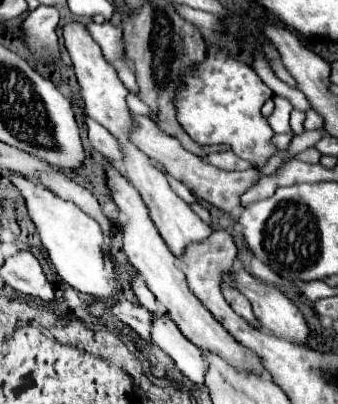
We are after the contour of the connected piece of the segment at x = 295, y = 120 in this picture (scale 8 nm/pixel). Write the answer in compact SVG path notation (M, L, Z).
M293 110L290 117L290 125L294 134L301 134L304 131L304 121L306 115L304 112Z

